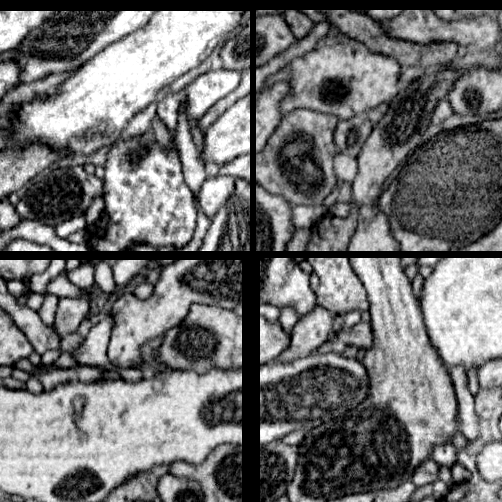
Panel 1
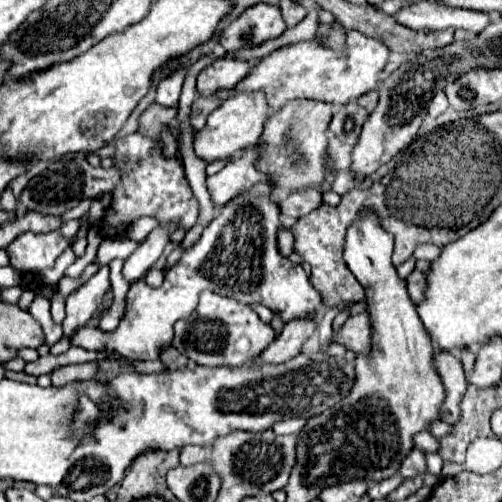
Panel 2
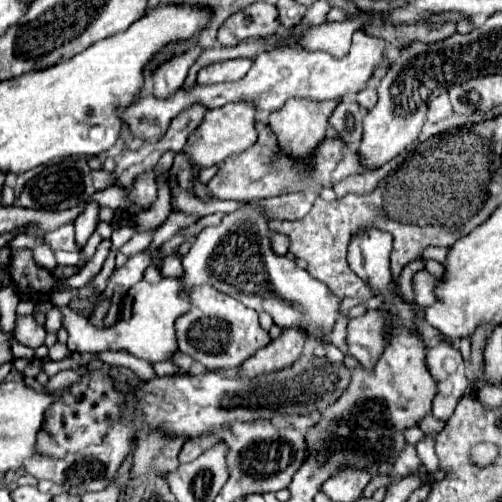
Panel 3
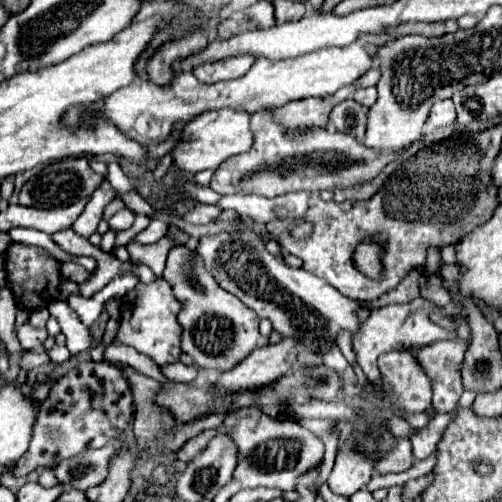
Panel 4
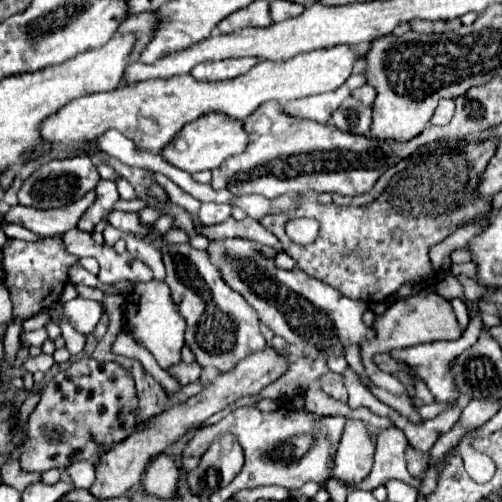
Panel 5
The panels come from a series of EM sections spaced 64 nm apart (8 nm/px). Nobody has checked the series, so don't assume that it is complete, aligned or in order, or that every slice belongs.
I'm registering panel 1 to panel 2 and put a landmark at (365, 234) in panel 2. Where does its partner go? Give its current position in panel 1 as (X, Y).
(370, 244)

